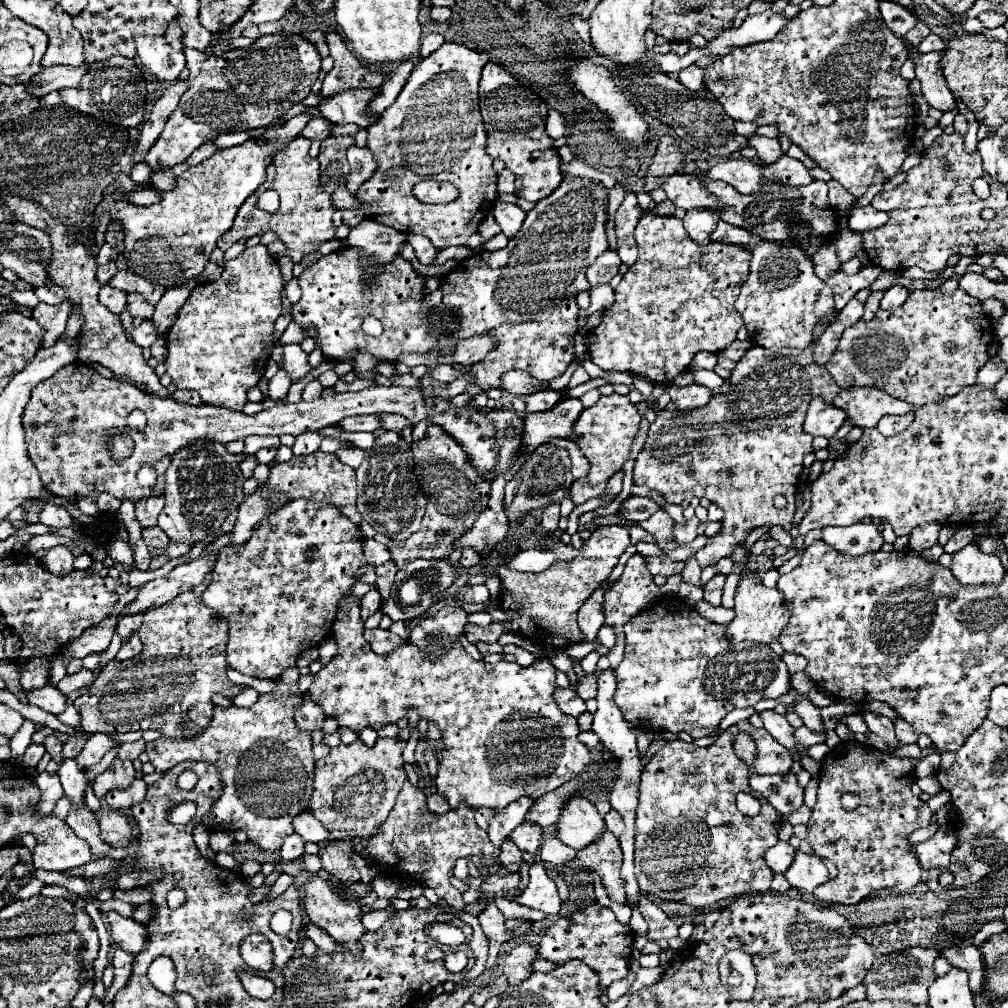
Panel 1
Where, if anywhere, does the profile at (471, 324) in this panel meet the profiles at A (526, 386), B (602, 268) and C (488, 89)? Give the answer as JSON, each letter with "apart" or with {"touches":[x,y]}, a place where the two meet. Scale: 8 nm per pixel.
{"A":{"touches":[521,370]},"B":{"touches":[586,275]},"C":{"touches":[551,192]}}

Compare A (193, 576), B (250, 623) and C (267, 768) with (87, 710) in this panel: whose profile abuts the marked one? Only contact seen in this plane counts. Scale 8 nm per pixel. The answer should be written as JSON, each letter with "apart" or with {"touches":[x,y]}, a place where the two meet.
{"A":{"touches":[167,602]},"B":{"touches":[226,641]},"C":{"touches":[196,735]}}

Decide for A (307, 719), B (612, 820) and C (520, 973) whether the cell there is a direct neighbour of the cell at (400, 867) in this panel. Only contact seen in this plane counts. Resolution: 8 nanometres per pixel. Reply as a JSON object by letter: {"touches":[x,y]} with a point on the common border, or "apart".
{"A":"apart","B":"apart","C":"apart"}

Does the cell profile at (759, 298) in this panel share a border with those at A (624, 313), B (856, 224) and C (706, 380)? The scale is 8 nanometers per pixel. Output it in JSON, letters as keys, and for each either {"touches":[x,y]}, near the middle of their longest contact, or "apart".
{"A":{"touches":[741,286]},"B":"apart","C":"apart"}

